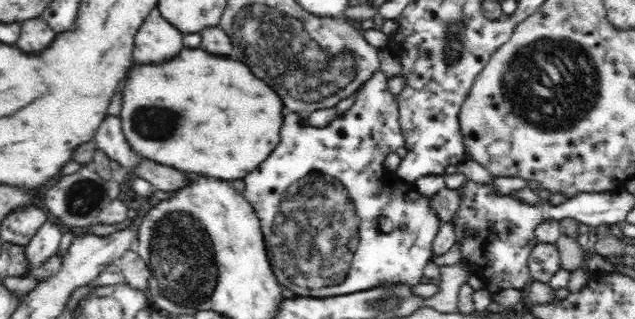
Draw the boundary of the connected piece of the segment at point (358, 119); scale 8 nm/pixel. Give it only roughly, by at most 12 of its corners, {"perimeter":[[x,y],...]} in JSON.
{"perimeter":[[376,72],[243,179],[294,296],[424,282],[442,220],[382,163]]}

